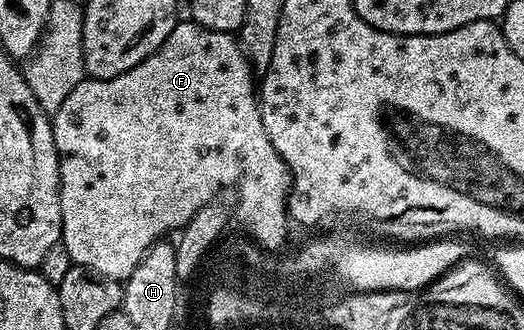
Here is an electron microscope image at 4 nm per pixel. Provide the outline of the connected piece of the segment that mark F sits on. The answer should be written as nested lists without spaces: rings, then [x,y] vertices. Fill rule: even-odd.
[[[193,19],[179,20],[174,30],[164,39],[164,43],[148,59],[136,63],[128,71],[116,75],[112,79],[83,79],[79,85],[60,103],[60,107],[52,114],[54,126],[54,142],[58,152],[58,170],[62,180],[62,240],[61,245],[68,251],[71,262],[82,265],[86,269],[96,271],[113,281],[125,282],[127,277],[136,271],[136,267],[144,259],[150,248],[163,240],[166,233],[181,231],[208,202],[219,196],[221,189],[238,188],[238,205],[236,201],[236,221],[246,221],[254,233],[258,233],[267,247],[278,245],[282,241],[282,211],[288,206],[292,178],[286,168],[284,159],[272,147],[262,122],[262,107],[256,96],[256,81],[252,76],[252,66],[246,60],[241,44],[231,34],[205,29]]]

